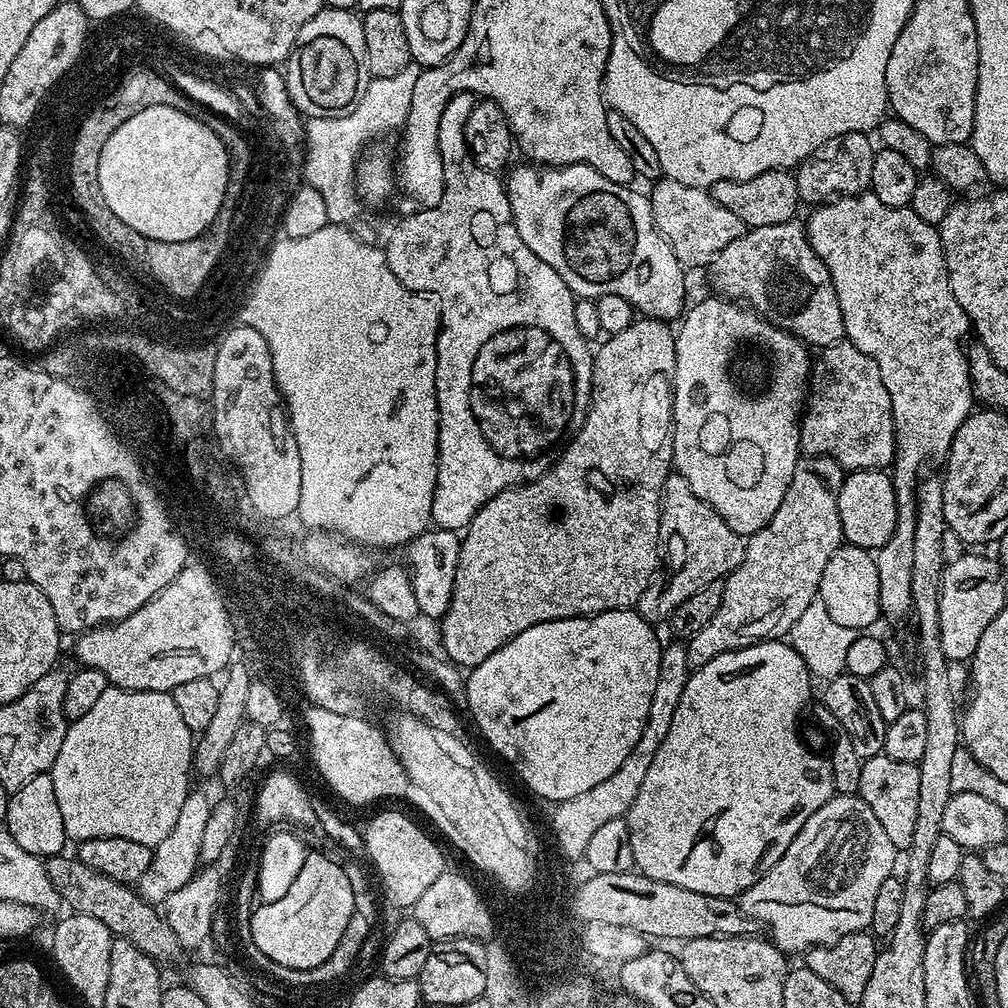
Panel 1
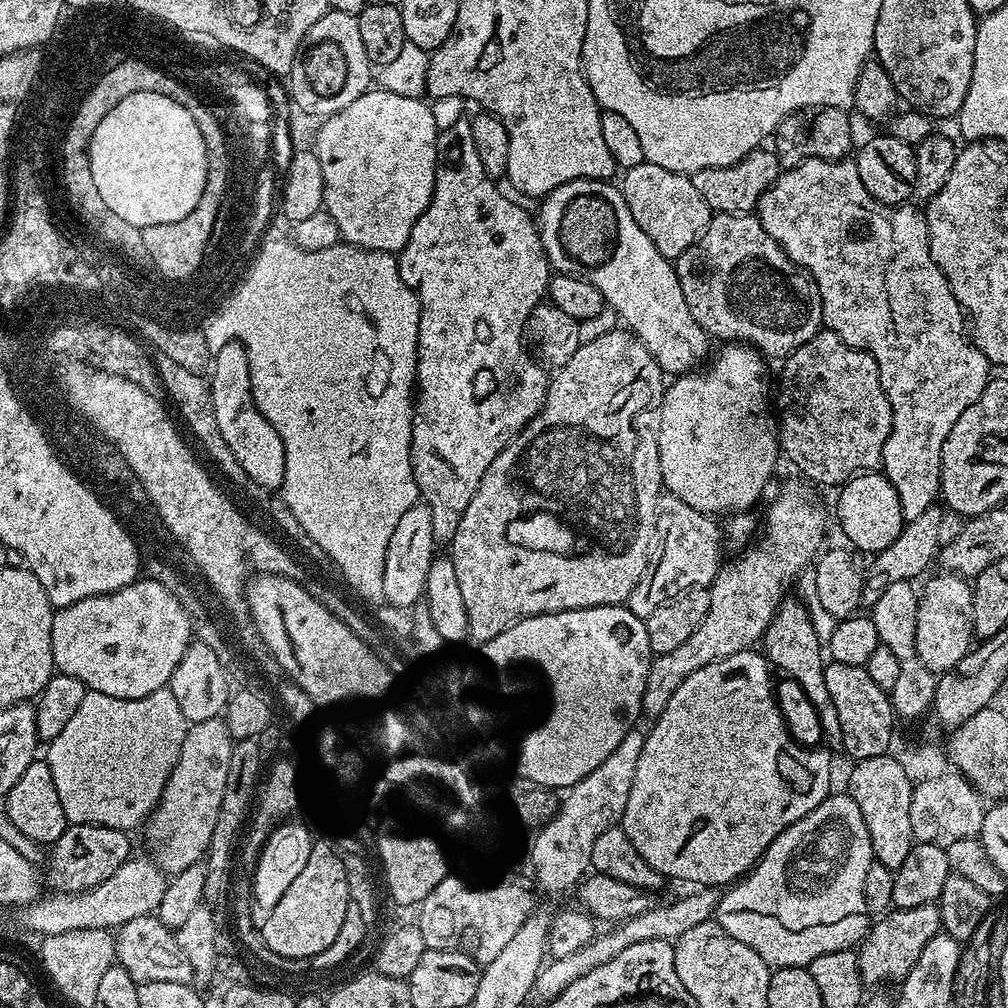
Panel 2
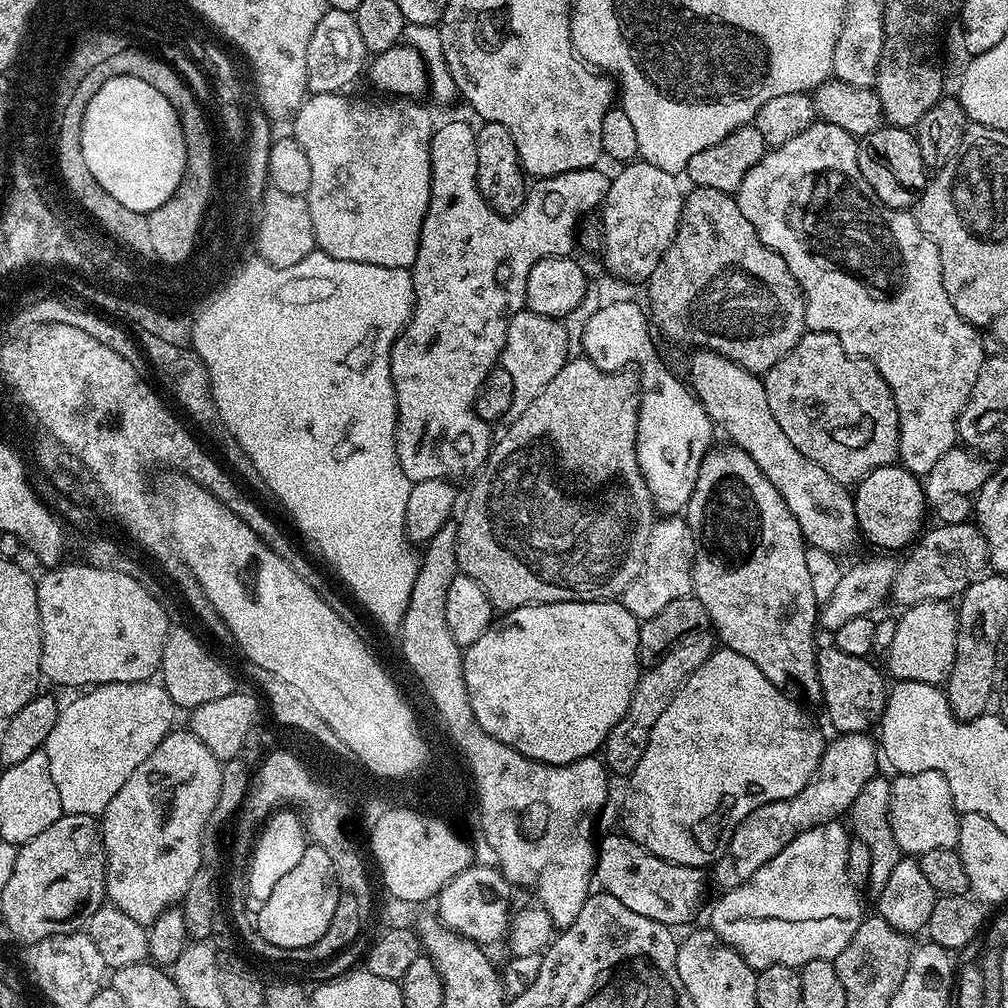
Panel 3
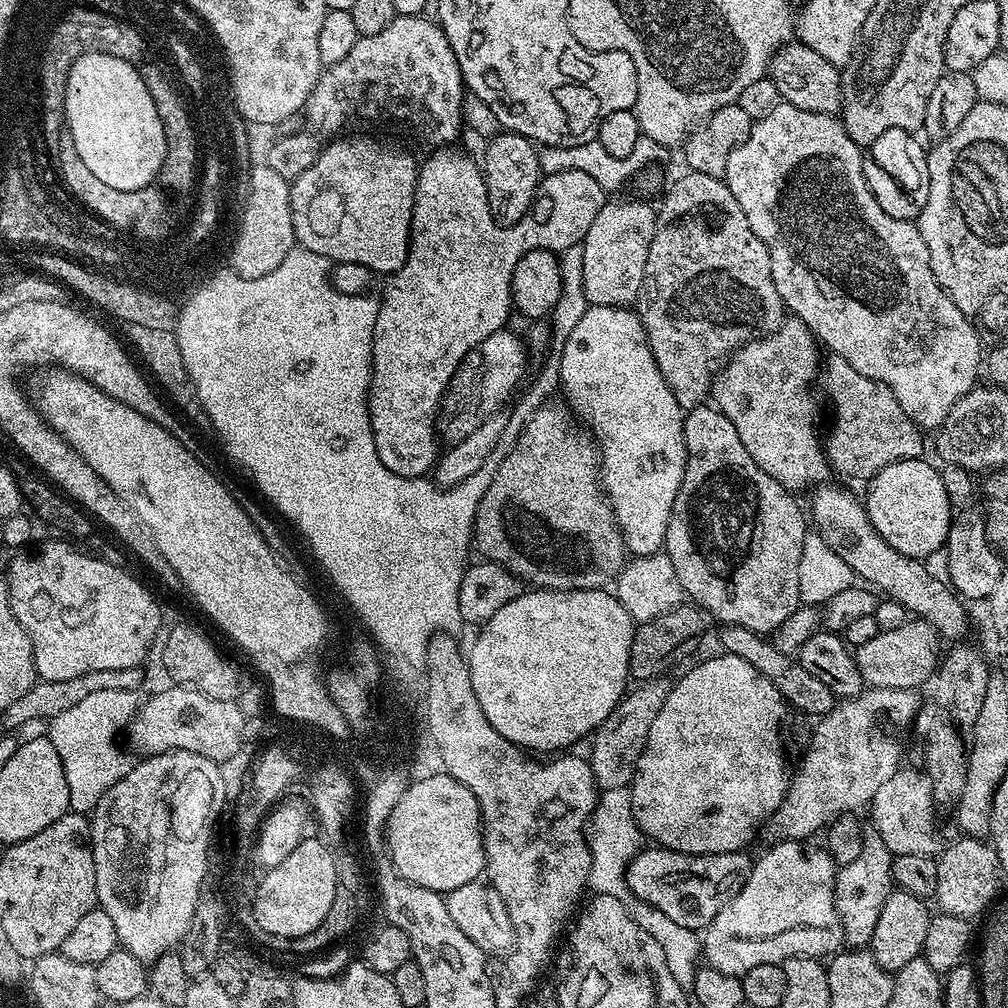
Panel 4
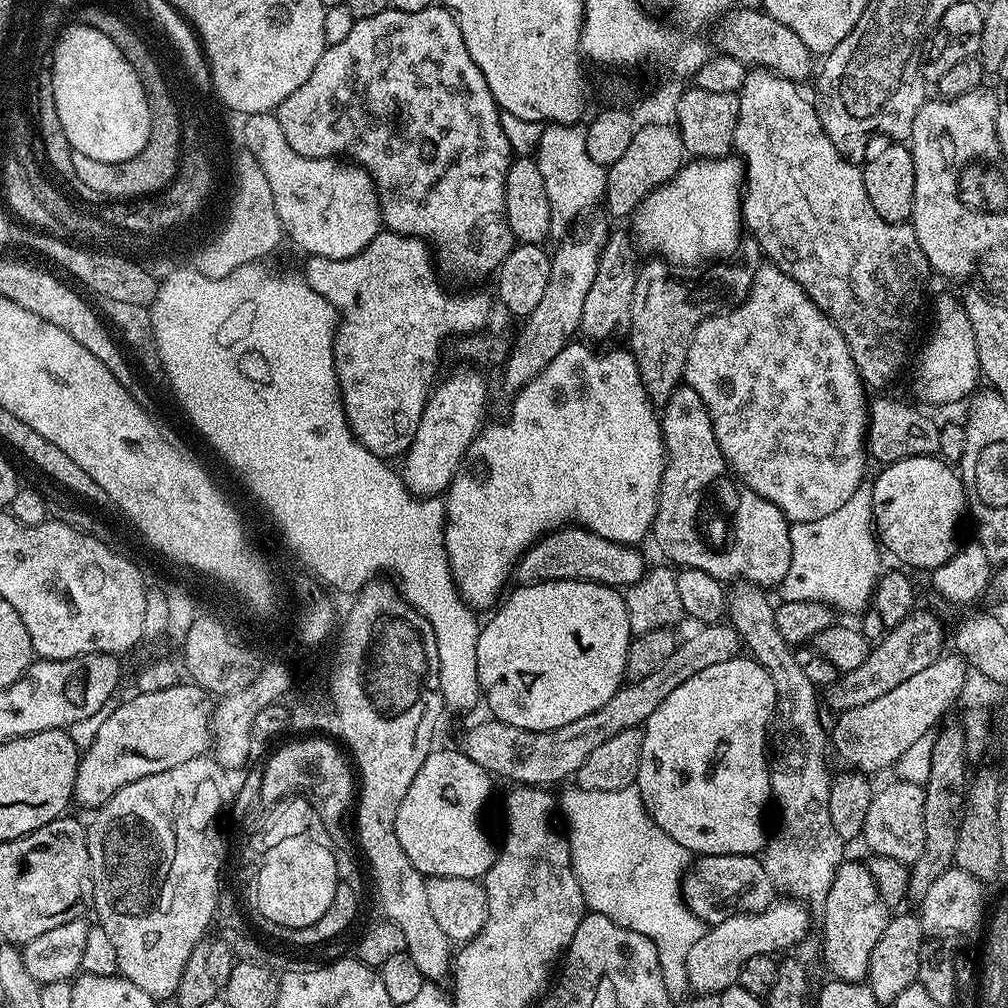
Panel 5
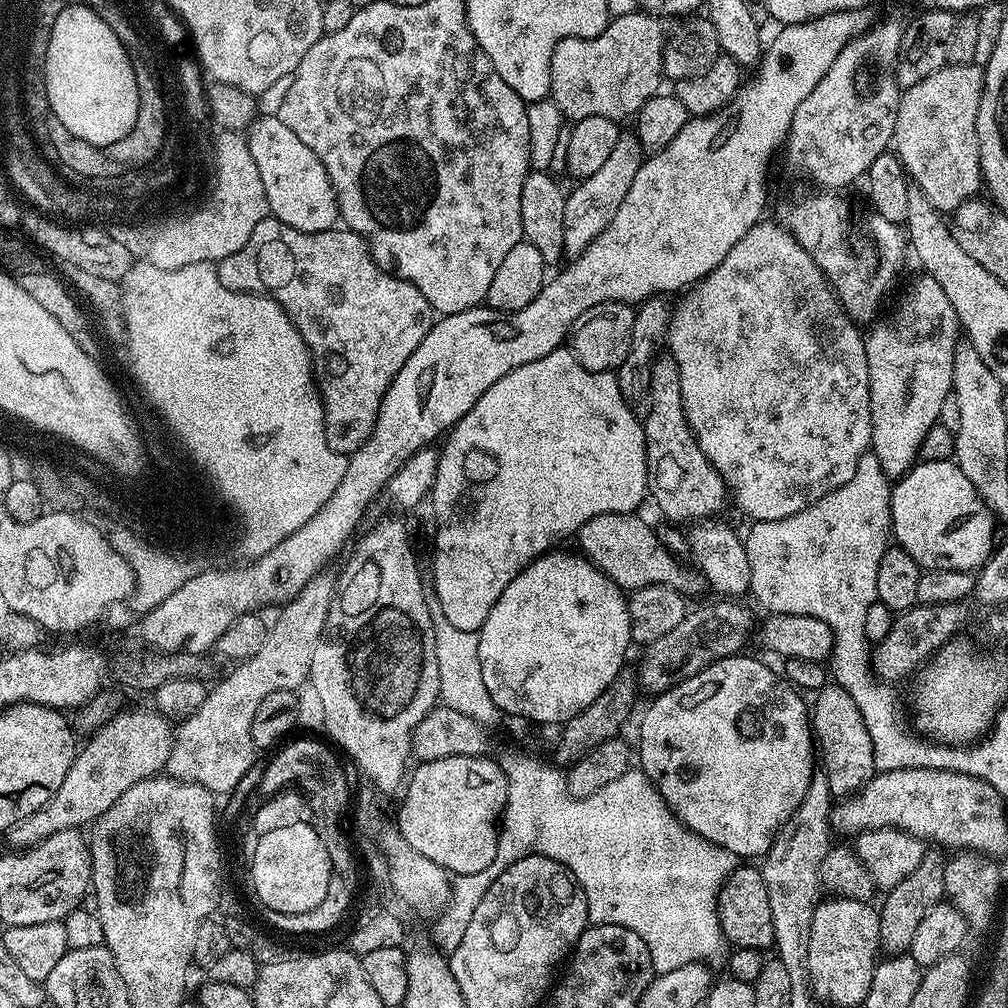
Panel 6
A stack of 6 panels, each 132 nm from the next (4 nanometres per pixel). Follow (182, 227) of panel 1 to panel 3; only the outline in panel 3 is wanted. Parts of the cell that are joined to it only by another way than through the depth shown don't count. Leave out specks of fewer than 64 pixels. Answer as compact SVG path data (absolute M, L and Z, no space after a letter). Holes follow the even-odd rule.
M134 74L127 82L114 82L112 86L106 87L100 102L88 108L86 154L97 178L109 189L110 196L118 198L126 210L145 214L158 210L158 206L162 206L178 190L186 166L186 142L174 106L170 106L170 102L158 94L157 88L143 81L138 74Z

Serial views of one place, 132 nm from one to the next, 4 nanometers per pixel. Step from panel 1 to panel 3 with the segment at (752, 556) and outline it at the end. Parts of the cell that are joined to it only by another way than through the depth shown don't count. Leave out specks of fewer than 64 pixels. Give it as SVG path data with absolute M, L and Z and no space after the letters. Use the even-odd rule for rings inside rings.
M708 634L699 636L696 640L670 650L670 654L666 654L656 664L645 667L641 671L640 680L634 690L634 698L630 698L630 706L626 714L622 722L618 722L614 730L610 730L602 749L602 759L608 765L609 773L613 777L631 776L634 766L642 762L642 754L646 754L646 746L650 742L650 730L654 730L654 722L658 722L662 710L666 710L666 706L674 702L674 694L682 690L690 674L694 674L694 670L698 670L698 666L702 666L702 662L706 662L712 656L714 645L711 639L713 640L713 637Z

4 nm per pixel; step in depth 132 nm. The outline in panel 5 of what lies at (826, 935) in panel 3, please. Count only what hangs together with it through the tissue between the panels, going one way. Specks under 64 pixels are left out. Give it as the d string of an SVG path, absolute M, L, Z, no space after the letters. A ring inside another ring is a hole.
M780 898L760 912L741 912L720 924L711 925L704 931L702 938L690 946L686 962L689 989L701 996L715 996L739 981L742 965L754 958L754 954L770 956L780 954L783 948L792 948L796 943L797 947L805 935L803 932L807 915L809 913L797 901Z

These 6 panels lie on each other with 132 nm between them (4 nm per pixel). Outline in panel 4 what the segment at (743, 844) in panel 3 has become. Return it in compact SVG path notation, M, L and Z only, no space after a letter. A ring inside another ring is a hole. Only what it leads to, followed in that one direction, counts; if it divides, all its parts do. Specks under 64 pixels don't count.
M865 687L851 698L844 698L815 721L816 729L808 740L808 749L800 760L796 772L791 773L788 792L782 798L778 810L763 825L763 835L769 836L769 841L783 842L794 840L807 841L807 836L815 832L823 833L828 825L834 823L838 817L855 813L855 808L871 805L874 794L879 788L902 767L900 761L900 740L896 736L884 736L884 720L892 728L912 728L914 721L921 711L922 700L911 688L870 688Z

